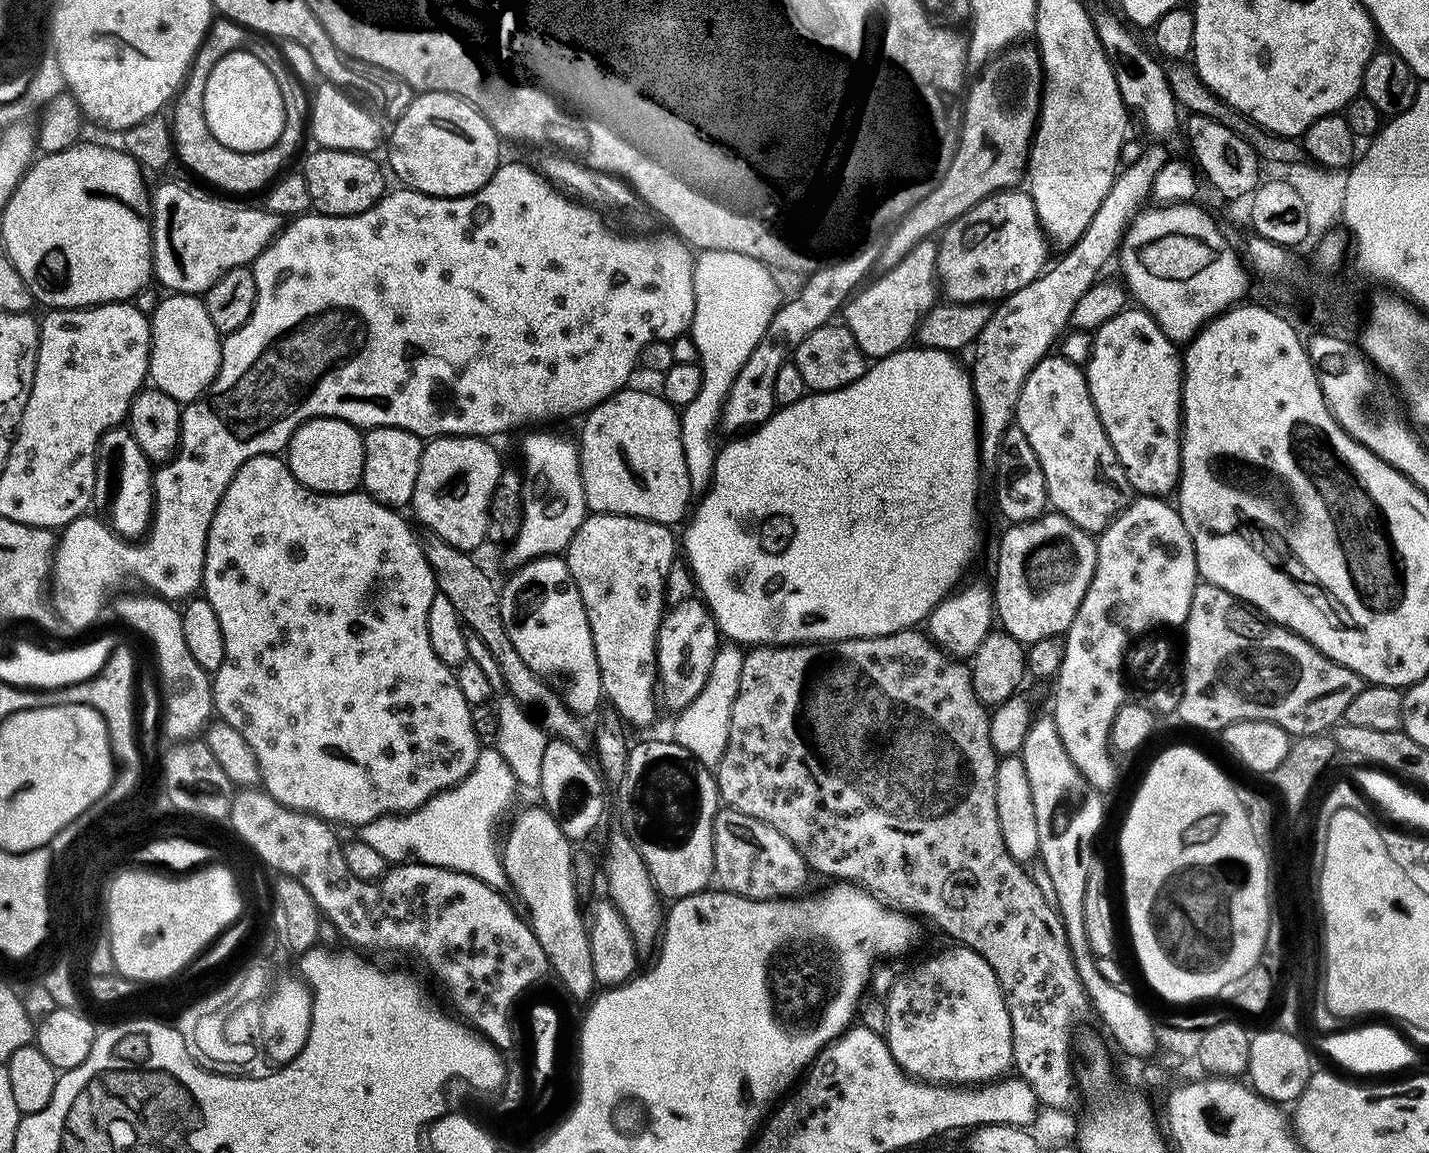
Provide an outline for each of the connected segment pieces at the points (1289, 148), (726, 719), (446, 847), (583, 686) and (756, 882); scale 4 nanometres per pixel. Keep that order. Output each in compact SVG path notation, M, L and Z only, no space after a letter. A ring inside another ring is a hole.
M1172 66L1172 68L1167 69L1167 74L1172 92L1176 96L1176 103L1181 109L1187 110L1189 108L1187 110L1189 113L1209 116L1211 120L1217 120L1226 126L1230 126L1230 130L1234 130L1234 134L1238 134L1243 140L1250 142L1250 146L1259 154L1261 161L1268 163L1269 160L1272 164L1287 166L1292 163L1302 163L1306 160L1304 145L1299 139L1268 132L1262 126L1258 126L1254 121L1248 119L1247 116L1242 115L1241 112L1235 112L1223 100L1214 96L1210 89L1201 82L1200 75L1196 73L1195 67Z
M740 646L721 647L714 658L714 666L710 666L710 678L706 686L702 686L702 694L698 694L690 706L679 709L674 739L705 766L716 765L726 750L732 703L740 689L744 654L745 649Z
M495 746L481 747L474 770L462 783L437 793L420 808L403 814L385 814L361 825L359 839L393 863L414 859L456 872L468 873L500 888L502 858L496 850L496 824L514 802L518 783Z
M559 555L554 556L539 556L536 560L529 560L526 564L521 564L515 569L516 572L509 578L505 584L502 584L500 588L500 604L501 604L501 620L506 628L506 634L509 635L510 640L514 644L515 650L518 650L518 654L521 655L522 660L526 666L534 673L539 674L541 677L547 678L547 676L565 676L568 679L568 689L562 692L563 703L566 705L567 711L574 714L584 716L587 712L592 712L599 706L600 700L602 704L602 693L604 687L600 681L600 671L598 670L598 658L594 654L594 642L592 641L592 635L590 634L590 622L586 618L586 610L582 606L582 598L578 594L578 586L574 582L574 578L570 574L568 569L567 559L561 558Z
M724 806L716 813L716 816L712 822L712 863L713 863L713 875L717 884L723 891L730 892L732 895L746 897L747 900L764 900L764 899L781 899L789 897L800 884L800 882L810 875L810 869L807 865L807 860L801 854L799 850L786 839L780 831L774 830L768 823L753 818L753 816L742 814L741 811L735 811L733 808Z

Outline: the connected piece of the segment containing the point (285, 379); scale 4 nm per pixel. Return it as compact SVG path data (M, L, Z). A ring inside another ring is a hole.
M508 162L501 163L500 167L486 183L479 188L476 192L471 192L468 196L427 196L424 192L415 192L414 189L407 186L397 187L397 192L389 191L387 194L381 196L377 204L370 210L366 210L357 216L321 216L319 214L305 214L303 216L295 217L289 226L281 227L278 233L271 242L266 246L266 250L262 250L262 254L257 260L252 261L250 267L254 274L254 282L256 283L256 301L254 302L254 310L250 314L250 318L246 322L246 326L238 326L238 330L227 333L223 337L220 345L220 369L214 378L214 382L209 386L204 395L199 396L198 399L193 400L190 404L183 405L180 413L180 443L176 446L176 451L171 460L159 465L155 469L152 477L152 495L154 503L152 506L152 522L148 525L146 535L139 542L124 539L123 536L117 536L107 523L99 515L85 514L79 516L77 520L72 520L70 523L65 524L62 531L59 533L56 549L53 552L52 570L50 573L50 603L53 607L55 615L72 630L84 630L88 624L92 624L100 616L100 611L104 608L104 595L107 594L111 588L120 588L123 584L136 584L140 580L141 589L147 590L151 595L158 596L162 600L169 600L171 602L184 602L189 598L197 595L198 589L201 587L204 579L204 559L206 558L206 542L208 541L208 531L210 530L210 522L214 518L214 510L218 510L218 502L222 502L222 494L226 494L226 486L230 486L230 482L234 478L234 474L248 461L255 456L270 456L273 454L280 454L285 451L290 442L290 438L298 429L303 426L308 420L316 420L319 416L326 418L334 418L335 420L345 420L348 424L354 424L361 430L369 428L381 428L382 426L390 426L391 428L401 428L407 432L412 432L414 435L421 438L435 438L437 436L478 436L481 438L493 438L492 436L500 436L503 432L512 432L515 428L520 428L523 424L532 424L528 426L536 426L539 420L552 420L555 416L572 416L575 412L579 414L587 414L593 408L597 408L600 403L606 398L610 398L621 388L629 383L628 380L632 376L632 371L636 368L636 359L640 356L640 351L651 342L652 339L656 340L672 340L675 336L680 336L689 331L692 327L692 319L694 318L694 306L696 299L694 298L694 274L692 273L694 267L694 252L689 245L685 244L683 240L677 238L675 235L667 234L668 236L660 236L656 241L652 240L639 240L636 236L619 236L616 232L611 232L610 229L604 225L605 217L601 215L597 209L565 194L561 189L557 188L551 180L545 178L539 171L536 172L532 168L527 168L524 164L508 164Z

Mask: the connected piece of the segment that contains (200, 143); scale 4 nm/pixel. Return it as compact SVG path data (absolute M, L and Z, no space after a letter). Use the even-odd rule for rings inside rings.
M227 18L213 19L212 25L208 28L208 33L204 35L204 41L200 43L200 48L196 51L196 57L192 60L192 66L188 69L188 74L181 84L179 92L171 101L172 116L170 123L172 126L172 146L174 156L180 160L196 176L201 176L208 184L213 184L216 188L221 188L221 193L232 194L232 180L252 180L252 164L248 160L256 160L256 153L259 156L268 156L268 148L263 148L257 152L239 152L230 150L230 146L222 146L214 134L210 134L210 126L206 122L204 113L204 95L206 94L206 82L210 78L210 70L226 53L233 51L232 36L245 35L244 25L237 24L234 20Z

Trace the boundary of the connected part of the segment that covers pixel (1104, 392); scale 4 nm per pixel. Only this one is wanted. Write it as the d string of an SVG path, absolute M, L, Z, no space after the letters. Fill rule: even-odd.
M1128 306L1114 315L1095 330L1092 338L1092 353L1086 365L1090 398L1133 493L1141 496L1168 498L1180 483L1184 366L1176 348L1156 319L1139 306Z

